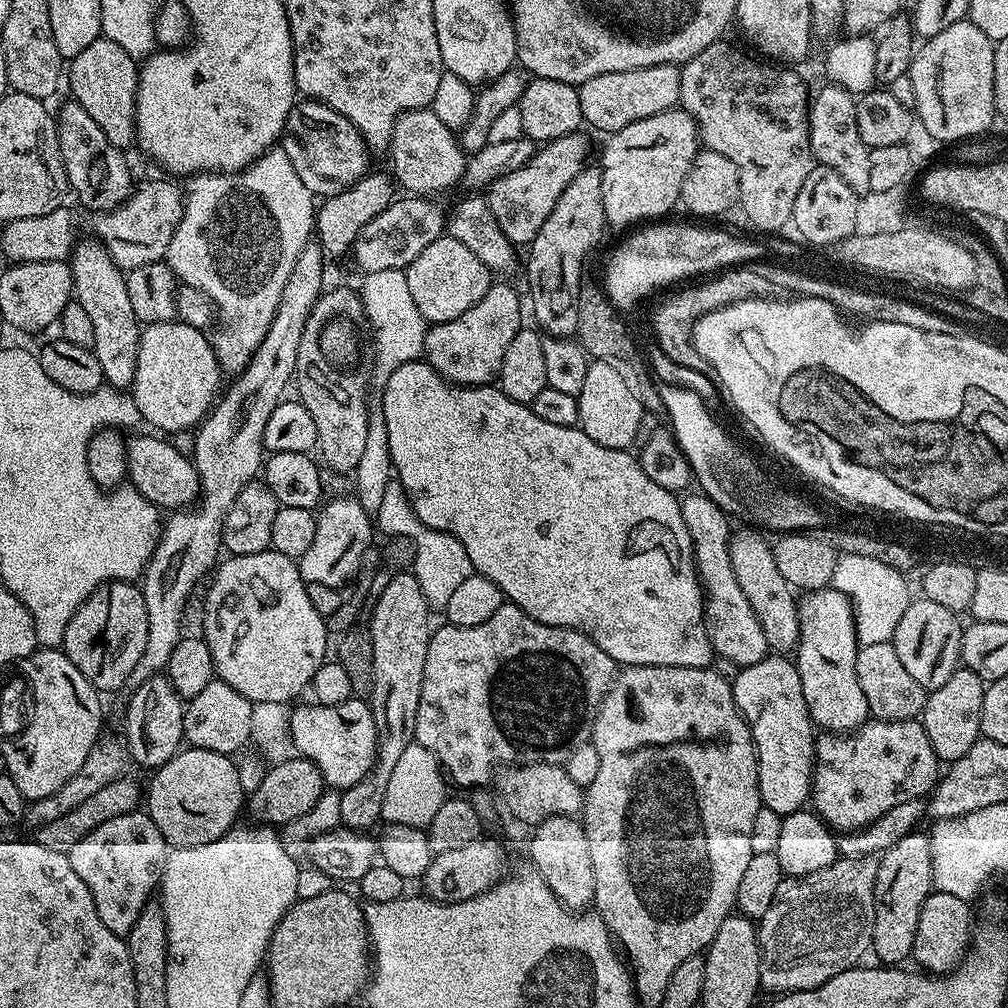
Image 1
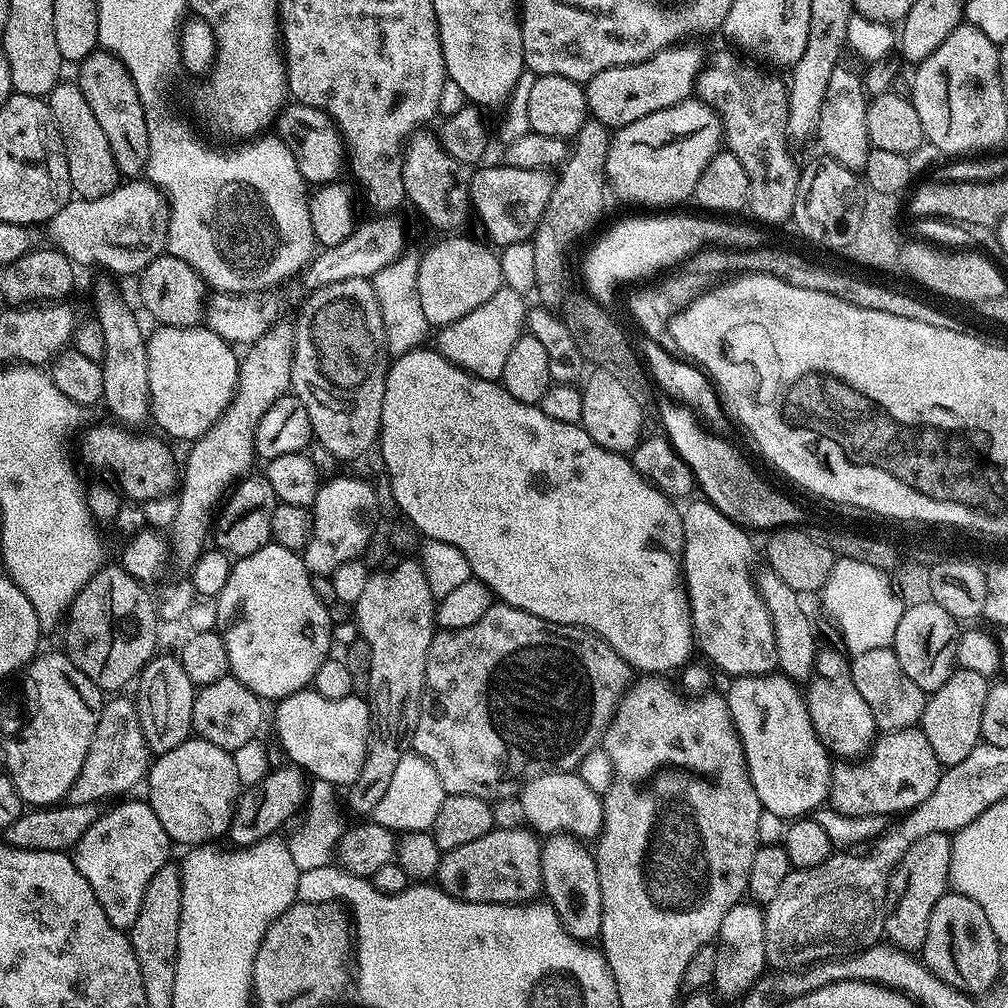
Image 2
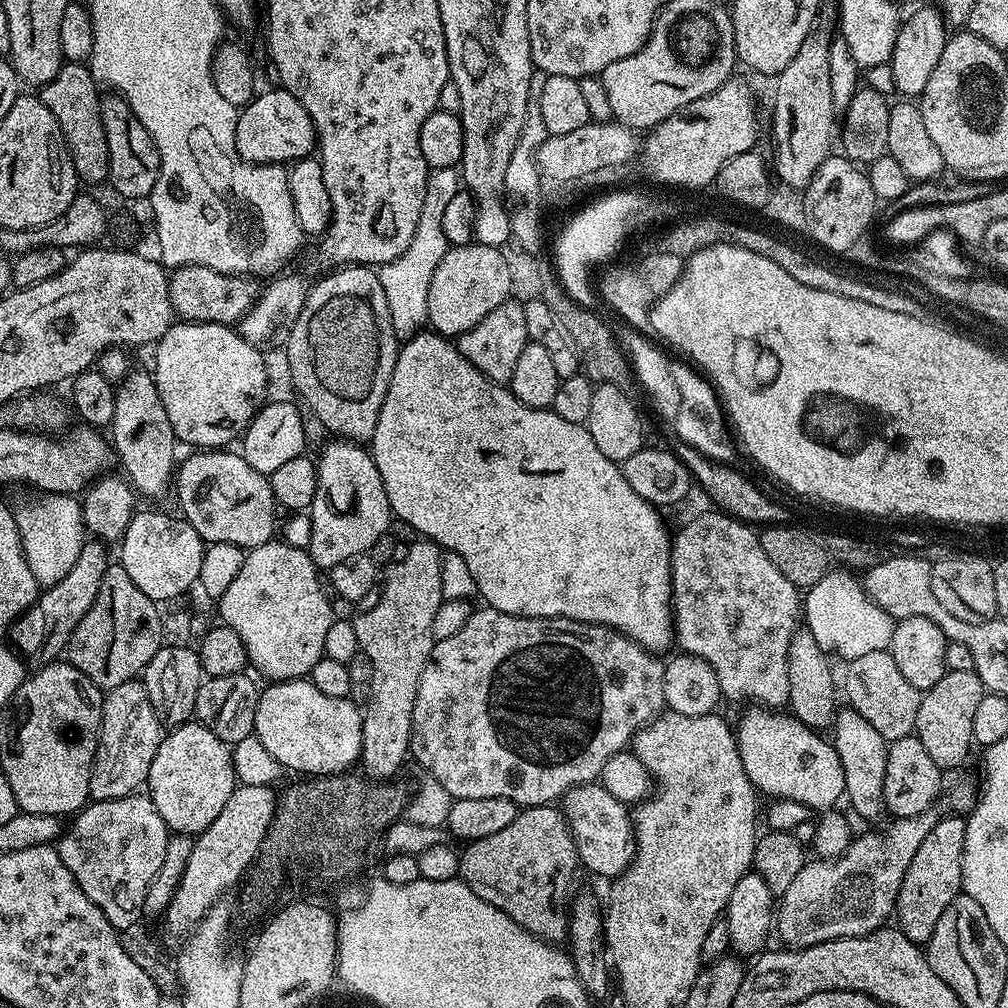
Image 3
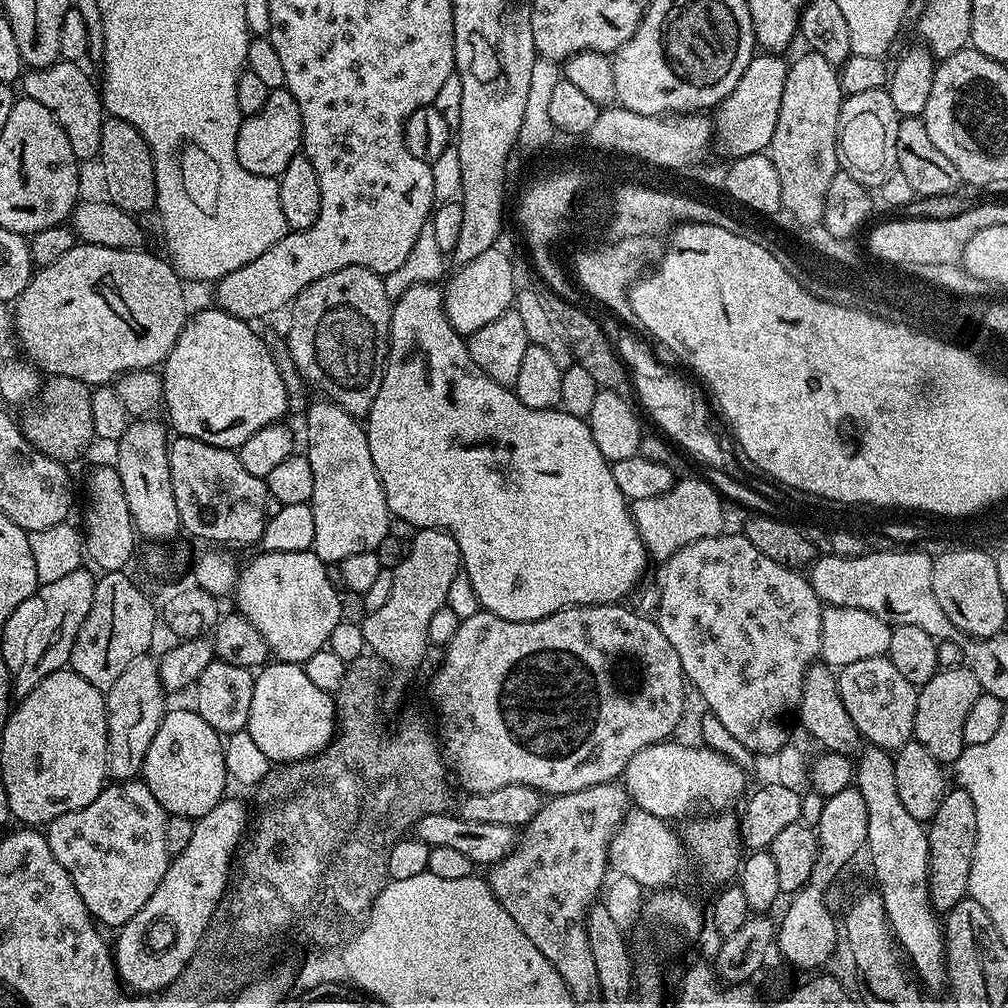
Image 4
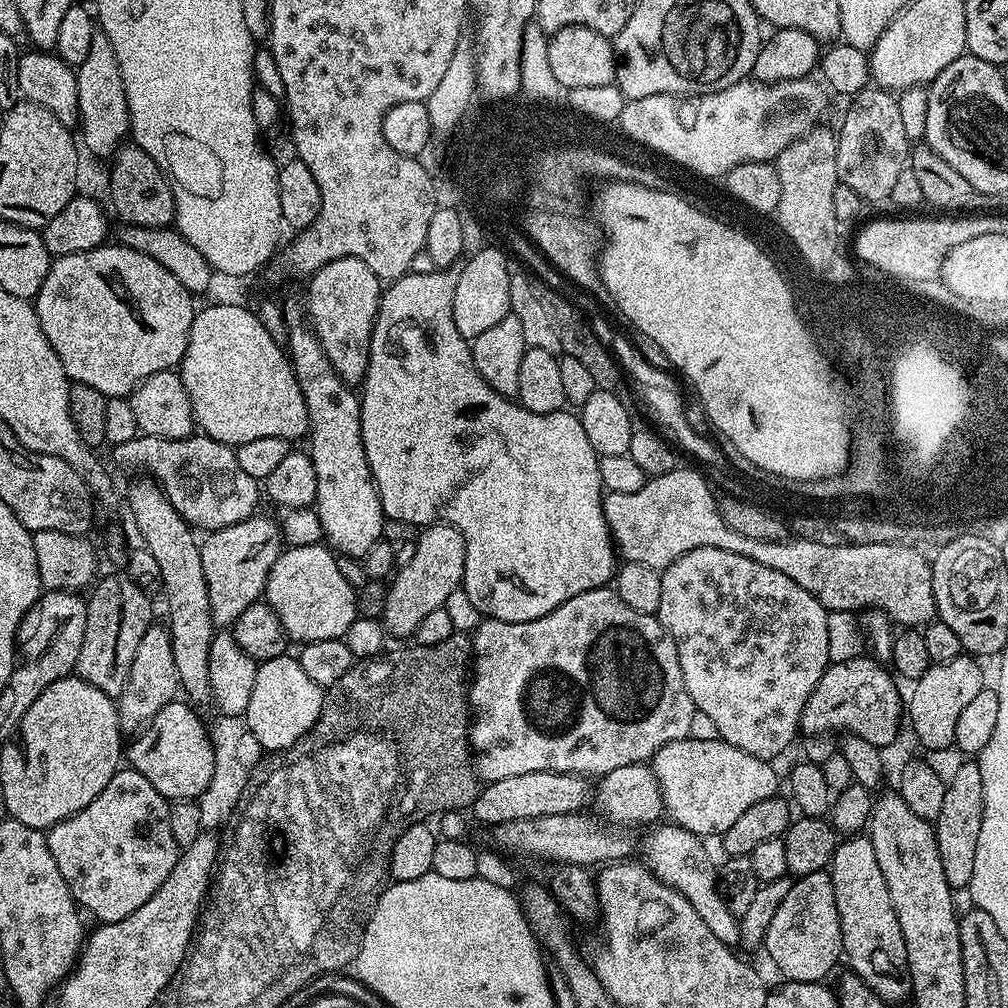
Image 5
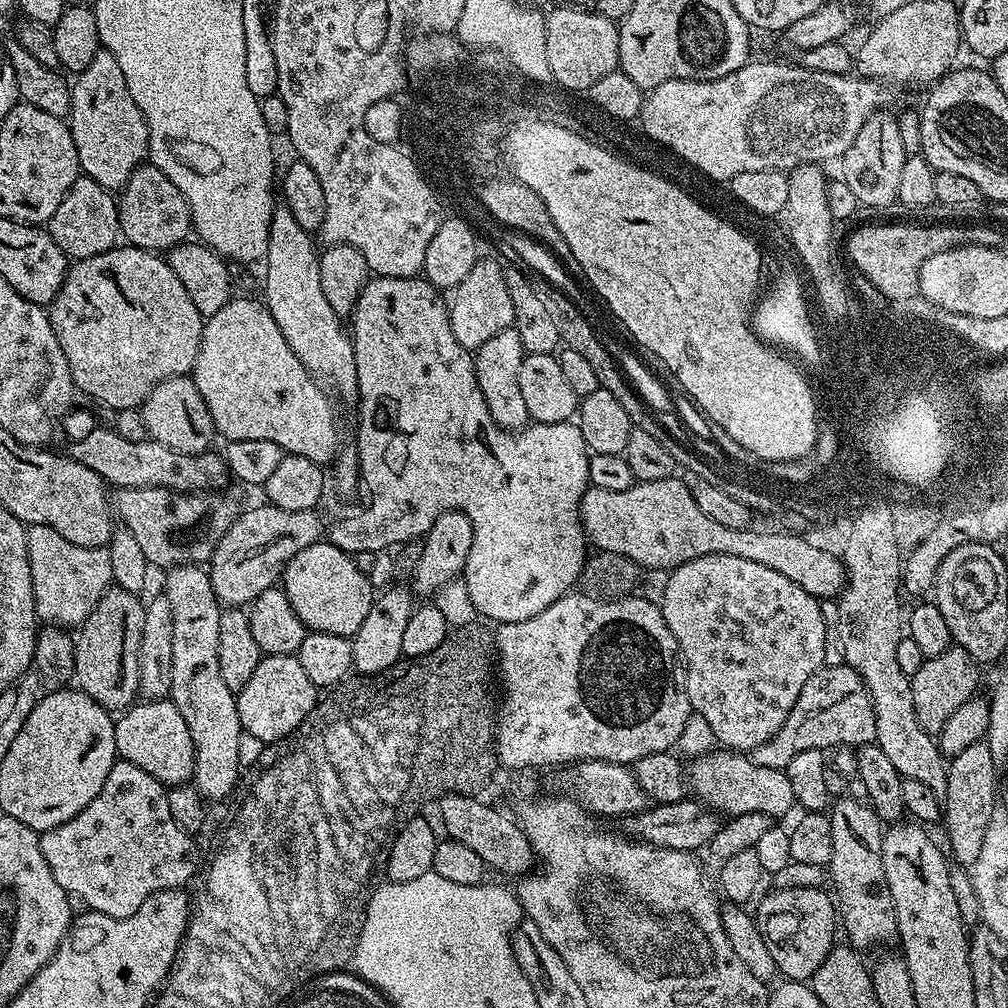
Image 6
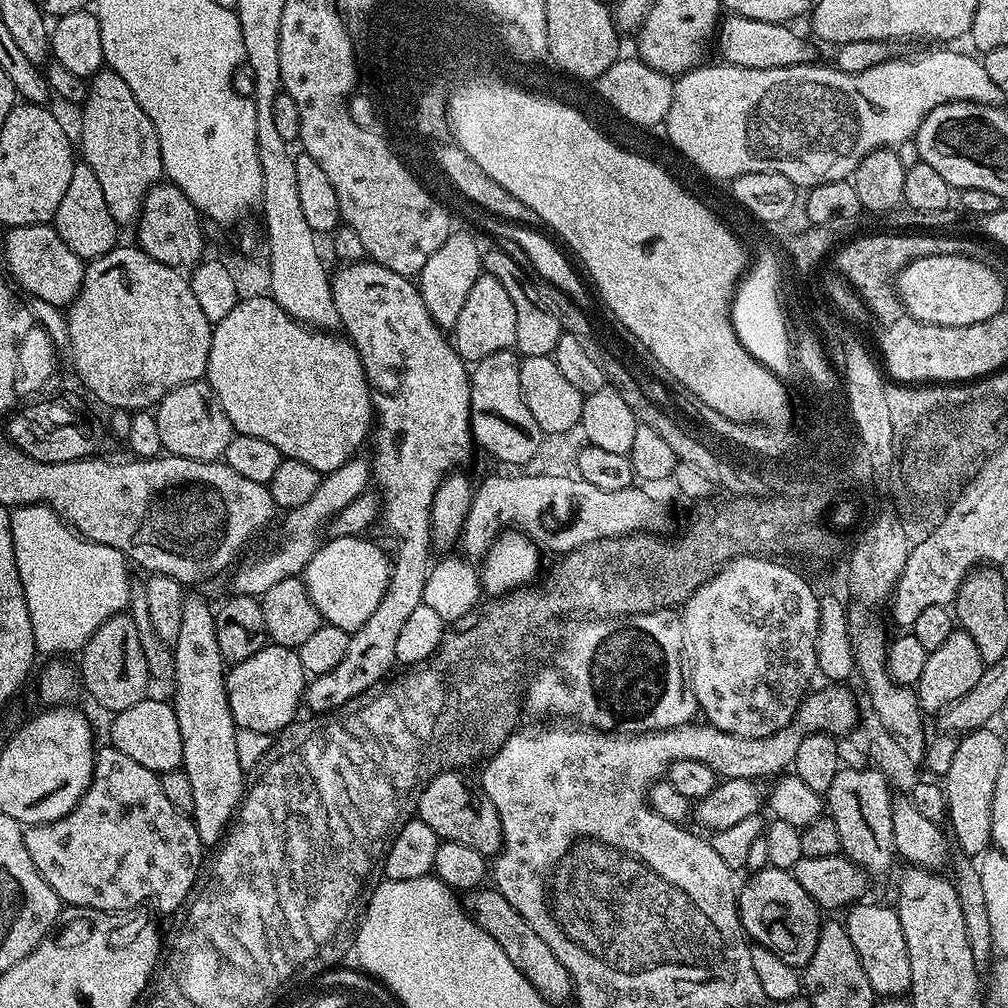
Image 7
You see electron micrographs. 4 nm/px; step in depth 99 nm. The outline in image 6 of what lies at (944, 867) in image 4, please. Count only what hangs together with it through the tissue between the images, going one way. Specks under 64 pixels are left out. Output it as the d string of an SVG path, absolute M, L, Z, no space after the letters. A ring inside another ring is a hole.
M987 742L962 750L962 754L947 761L946 794L942 798L942 823L949 830L951 859L957 865L970 866L982 851L986 826L998 810L996 804L996 768L998 762L990 754Z

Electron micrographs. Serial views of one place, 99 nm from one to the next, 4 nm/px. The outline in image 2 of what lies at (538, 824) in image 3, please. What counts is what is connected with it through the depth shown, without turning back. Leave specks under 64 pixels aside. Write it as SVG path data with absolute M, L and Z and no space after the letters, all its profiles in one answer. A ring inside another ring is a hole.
M496 826L491 832L482 834L482 838L474 838L474 842L466 842L466 846L458 846L454 850L443 853L434 877L435 883L454 898L475 904L527 904L535 901L544 887L542 840L531 827L523 827Z

